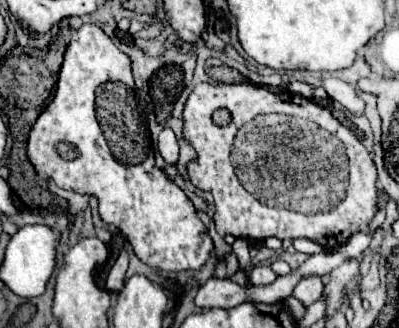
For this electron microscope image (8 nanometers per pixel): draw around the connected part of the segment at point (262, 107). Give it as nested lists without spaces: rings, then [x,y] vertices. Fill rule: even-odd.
[[[250,82],[244,84],[198,84],[192,94],[188,96],[184,104],[184,114],[182,114],[184,126],[182,134],[184,140],[196,150],[196,160],[186,164],[188,180],[200,188],[208,190],[214,196],[216,212],[214,212],[214,224],[218,234],[232,234],[236,238],[246,238],[246,240],[266,240],[268,236],[276,236],[280,240],[284,238],[308,238],[318,242],[324,248],[338,248],[344,244],[352,234],[368,230],[370,220],[376,214],[376,166],[372,162],[370,152],[362,146],[362,142],[354,136],[354,132],[346,126],[342,126],[334,114],[328,108],[322,108],[314,104],[312,100],[292,94],[288,90],[274,94],[264,86],[256,86]],[[218,108],[226,108],[232,114],[232,122],[224,128],[216,126],[212,122],[212,112]],[[260,112],[284,112],[290,116],[300,116],[308,118],[316,124],[320,124],[324,130],[336,134],[346,152],[348,152],[348,166],[350,166],[350,176],[348,176],[348,192],[344,200],[332,208],[332,212],[316,212],[312,216],[304,216],[300,212],[292,210],[282,210],[282,208],[268,208],[260,204],[250,192],[244,192],[242,184],[236,180],[234,168],[230,164],[230,150],[232,150],[232,140],[240,128],[240,124],[252,120],[252,116],[258,116]]]

